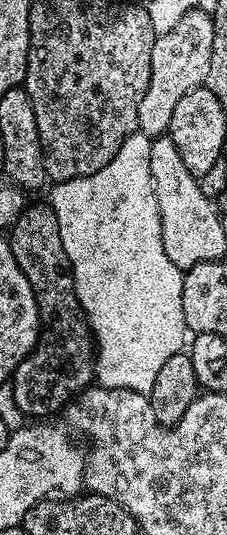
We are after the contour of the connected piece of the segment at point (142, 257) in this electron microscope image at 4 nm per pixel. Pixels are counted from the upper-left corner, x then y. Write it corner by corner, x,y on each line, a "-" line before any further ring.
130,134
107,166
101,166
96,172
76,180
53,183
49,187
48,198
48,204
54,209
58,221
64,252
70,261
74,291
90,322
90,330
94,333
94,377
97,385
144,395
149,395
152,384
156,384
161,366
167,360
172,360
172,356
183,353
188,338
184,308
180,304
184,272
172,264
172,260
168,260
168,252
164,252
160,208
156,204
156,192
152,184
150,144
151,139
145,134

